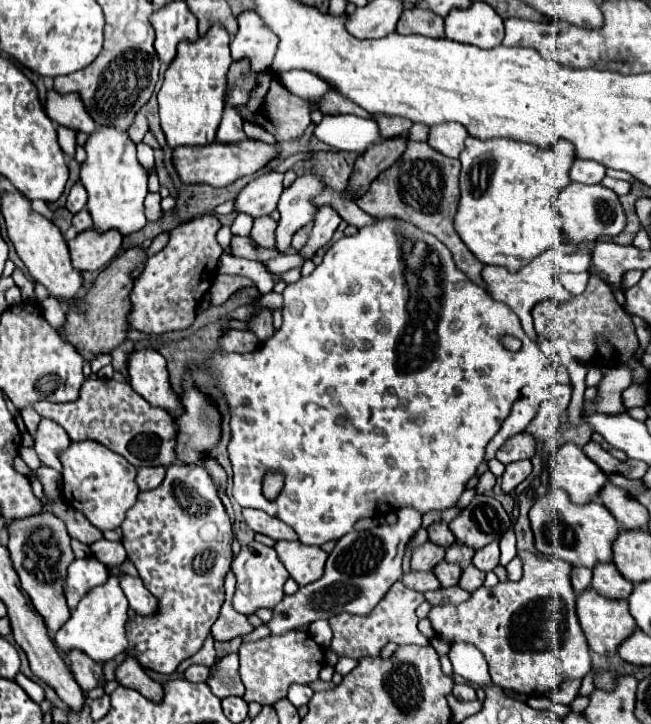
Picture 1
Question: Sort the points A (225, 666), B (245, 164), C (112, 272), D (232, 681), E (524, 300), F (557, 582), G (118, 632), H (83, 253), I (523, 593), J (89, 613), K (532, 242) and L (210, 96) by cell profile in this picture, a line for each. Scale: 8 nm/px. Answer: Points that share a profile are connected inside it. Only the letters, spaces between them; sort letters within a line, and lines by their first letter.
A D
B
C
E
F I
G J
H
K
L

